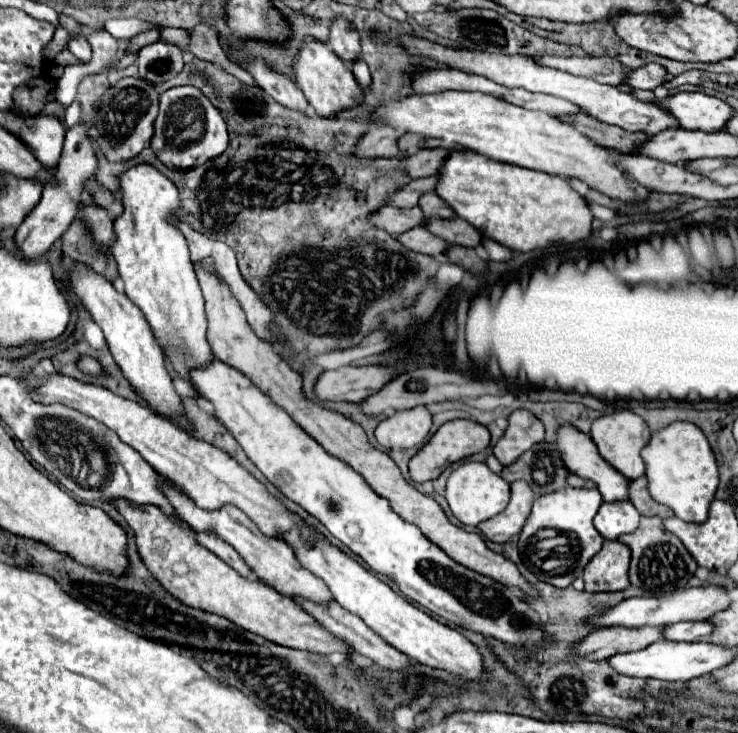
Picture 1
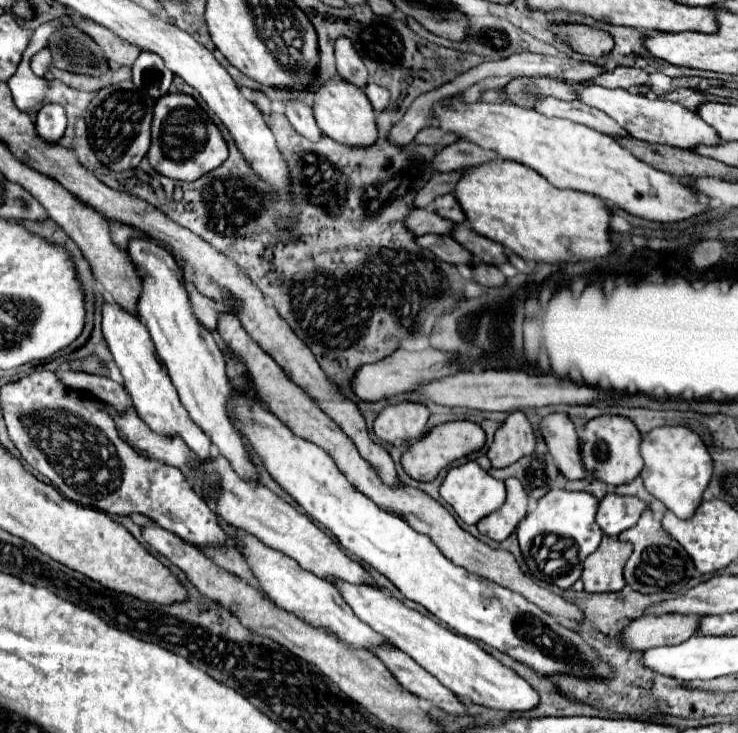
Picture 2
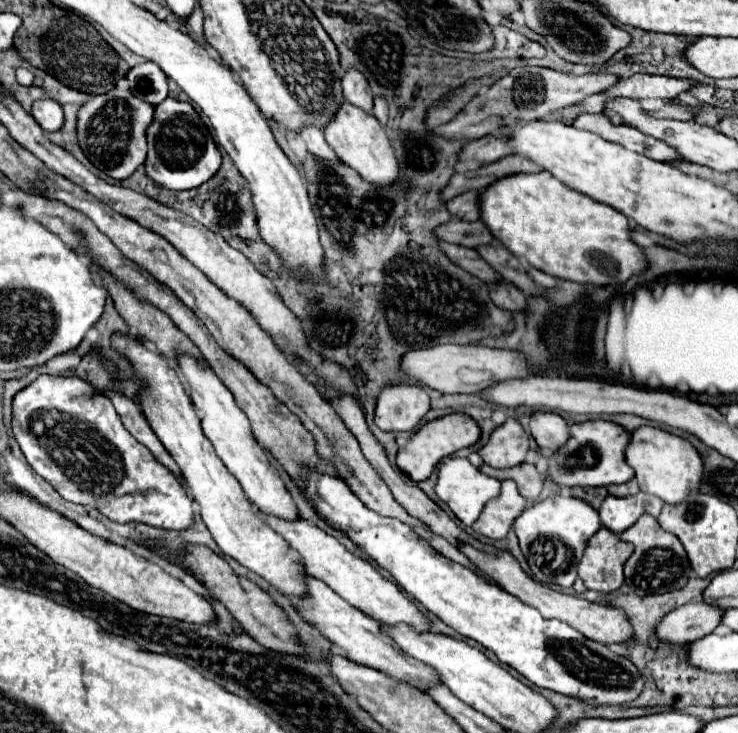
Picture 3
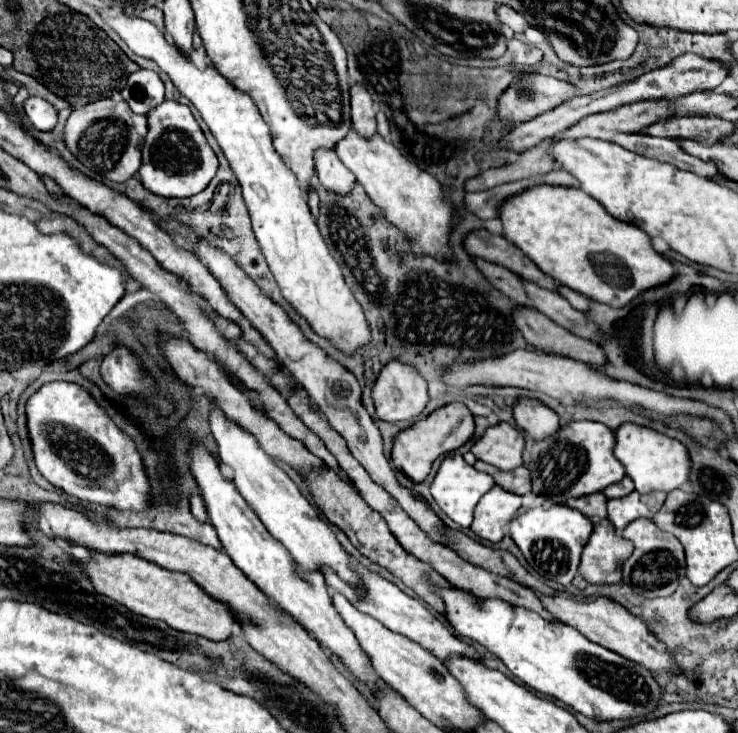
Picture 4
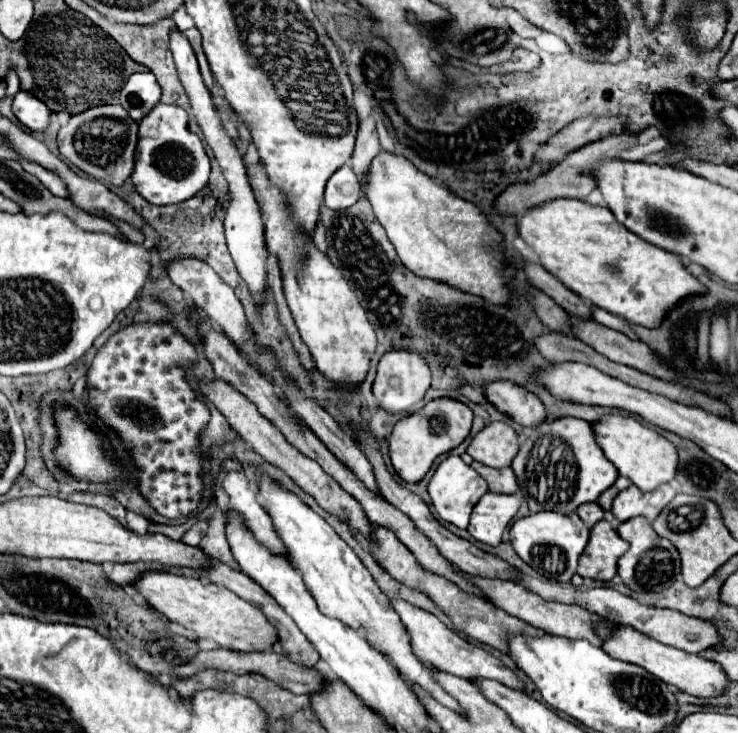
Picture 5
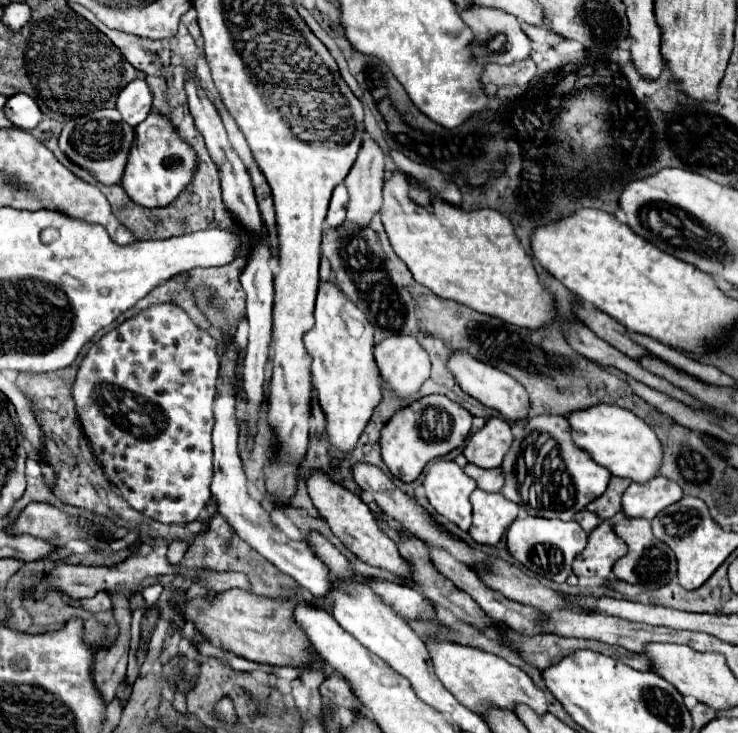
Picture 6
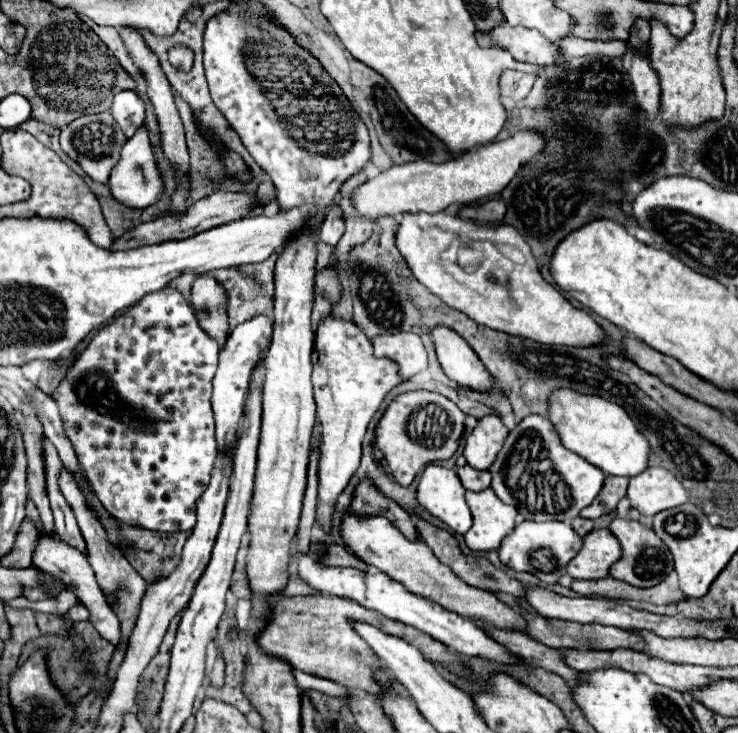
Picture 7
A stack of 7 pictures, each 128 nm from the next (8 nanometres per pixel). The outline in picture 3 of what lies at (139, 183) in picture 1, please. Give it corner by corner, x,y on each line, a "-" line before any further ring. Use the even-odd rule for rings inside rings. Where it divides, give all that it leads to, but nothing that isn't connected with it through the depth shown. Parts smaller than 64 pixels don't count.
180,356
178,366
190,384
190,398
202,422
204,436
212,442
218,458
224,462
228,472
240,482
246,498
266,516
276,516
276,518
290,520
290,522
298,520
300,512
290,492
286,490
284,480
280,478
278,470
268,462
264,448
254,438
250,430
250,422
246,414
236,406
232,392
220,382
220,378
214,374
214,370
208,364
192,356

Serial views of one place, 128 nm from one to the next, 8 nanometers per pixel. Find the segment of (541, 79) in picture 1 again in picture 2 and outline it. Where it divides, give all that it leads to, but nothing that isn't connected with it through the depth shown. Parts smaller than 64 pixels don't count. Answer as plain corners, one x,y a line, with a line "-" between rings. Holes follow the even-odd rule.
586,86
586,88
578,90
578,100
602,110
612,120
616,120
622,128
626,128
630,132
630,136
644,140
644,142
666,144
666,146
690,150
690,152
694,152
700,146
722,144
722,138
716,134
716,130
712,126
708,126
696,112
690,112
676,102
668,102
662,98
650,100
648,96
640,96
640,94
634,94
624,88
610,90
610,88
602,88
602,86

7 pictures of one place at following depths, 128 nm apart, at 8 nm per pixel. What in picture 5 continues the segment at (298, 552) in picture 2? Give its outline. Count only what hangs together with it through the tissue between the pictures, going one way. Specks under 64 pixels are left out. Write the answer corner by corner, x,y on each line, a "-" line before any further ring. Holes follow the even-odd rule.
392,600
392,606
394,610
400,614
408,634
410,634
410,642
412,642
412,650
414,654
424,662
424,664
430,664
434,670
440,670
440,672
446,672
446,674
452,674
452,676
458,676
458,678
464,678
464,680
470,680
470,682
476,682
480,678
488,678
488,680
496,680
512,690
520,690
524,692
524,682
510,670
502,664
500,658
488,654
484,648
476,646
476,644
470,644
468,640
460,638
454,630
450,630
444,622
440,622
434,614
426,612
426,610
420,610
404,600

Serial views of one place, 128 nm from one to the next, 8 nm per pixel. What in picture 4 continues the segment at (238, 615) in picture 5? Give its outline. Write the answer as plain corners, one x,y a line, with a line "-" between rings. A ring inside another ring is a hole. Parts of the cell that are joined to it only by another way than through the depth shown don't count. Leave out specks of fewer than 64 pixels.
92,552
92,560
84,564
84,572
88,572
94,588
100,594
128,606
132,612
138,612
146,618
162,620
170,628
196,634
196,636
204,636
216,642
226,640
234,634
234,624
238,622
238,616
230,610
230,606
212,598
198,584
194,584
190,576
182,572
164,570
132,554
104,556
98,552

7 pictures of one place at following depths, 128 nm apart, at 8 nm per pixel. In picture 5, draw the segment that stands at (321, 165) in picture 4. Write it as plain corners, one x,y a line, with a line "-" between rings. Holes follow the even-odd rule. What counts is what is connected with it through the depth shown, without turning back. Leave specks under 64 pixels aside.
346,164
338,172
334,172
332,178
328,180
324,204
330,210
346,210
358,202
358,194
360,194
360,186
356,182
352,168

